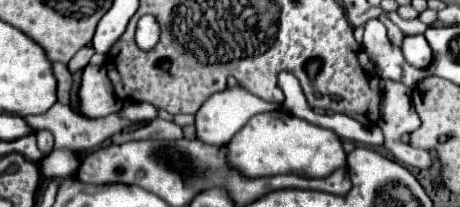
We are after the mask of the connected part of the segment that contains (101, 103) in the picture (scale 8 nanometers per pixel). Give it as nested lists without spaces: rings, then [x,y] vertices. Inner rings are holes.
[[[86,65],[78,89],[78,111],[90,119],[116,113],[120,101],[114,97],[112,83],[104,65]]]

